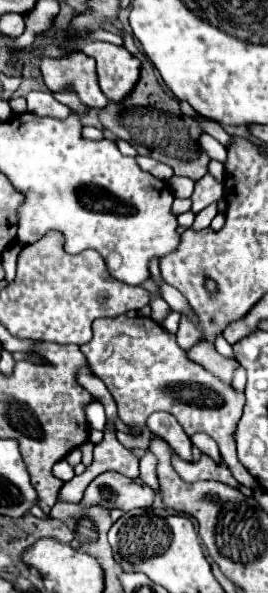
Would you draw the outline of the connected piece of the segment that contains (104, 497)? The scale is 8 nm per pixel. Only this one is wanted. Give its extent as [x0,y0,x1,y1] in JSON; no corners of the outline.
[81,472,155,512]

